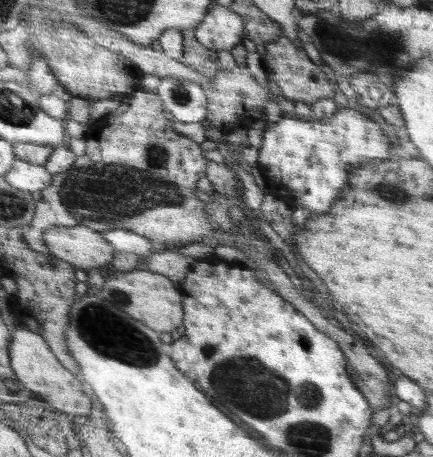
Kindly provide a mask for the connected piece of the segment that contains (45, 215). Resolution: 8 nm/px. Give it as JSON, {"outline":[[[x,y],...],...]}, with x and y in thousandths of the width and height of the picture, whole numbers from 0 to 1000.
{"outline":[[[321,197],[300,210],[296,223],[298,236],[291,245],[259,249],[206,274],[194,295],[196,337],[176,344],[166,368],[127,381],[122,407],[97,420],[99,431],[88,444],[72,501],[58,501],[55,527],[76,547],[113,558],[113,567],[129,567],[104,525],[109,505],[132,492],[173,497],[192,490],[224,508],[289,501],[395,543],[453,530],[471,532],[476,525],[545,538],[573,554],[580,580],[617,597],[630,632],[654,654],[677,663],[681,676],[695,681],[732,722],[778,746],[801,783],[801,814],[811,834],[848,880],[857,882],[861,899],[889,891],[901,891],[908,899],[910,860],[898,825],[885,799],[848,772],[829,742],[778,720],[783,707],[764,711],[764,702],[755,702],[718,659],[700,659],[663,597],[594,527],[580,527],[545,510],[499,505],[497,490],[483,486],[473,446],[453,427],[460,392],[478,383],[483,346],[471,339],[471,328],[453,306],[418,295],[400,278],[404,260],[390,260],[390,241],[372,208],[363,199]]]}

